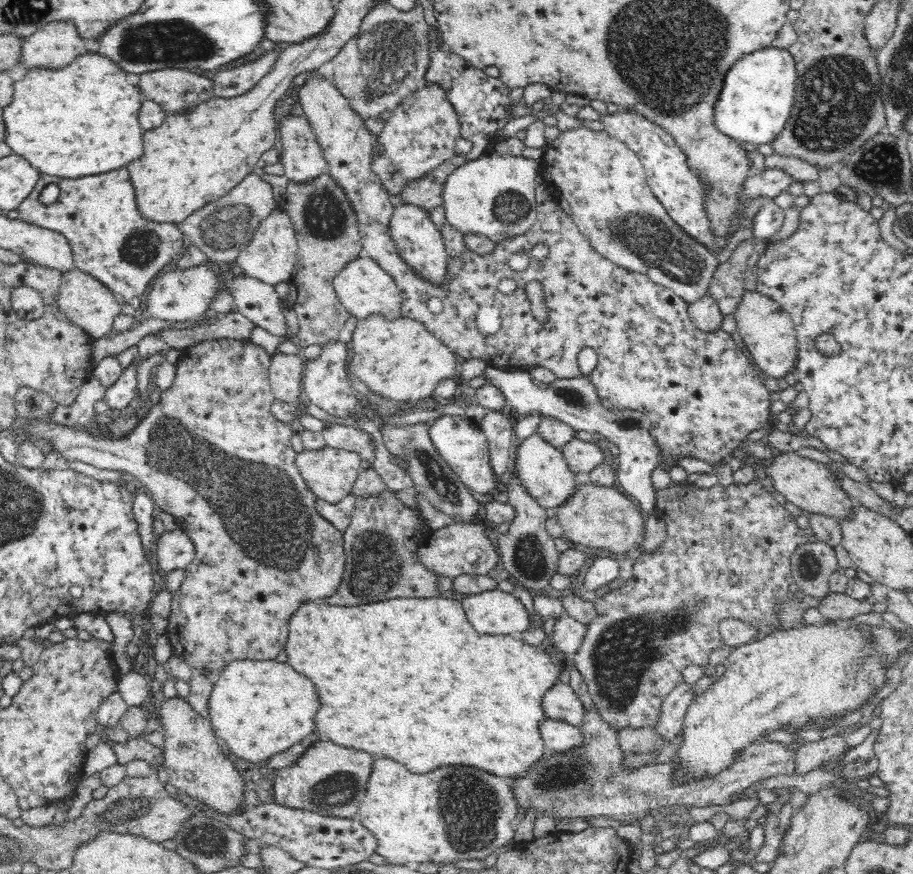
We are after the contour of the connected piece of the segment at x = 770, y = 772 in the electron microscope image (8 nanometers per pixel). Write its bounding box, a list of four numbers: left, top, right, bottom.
[512,708,797,822]

